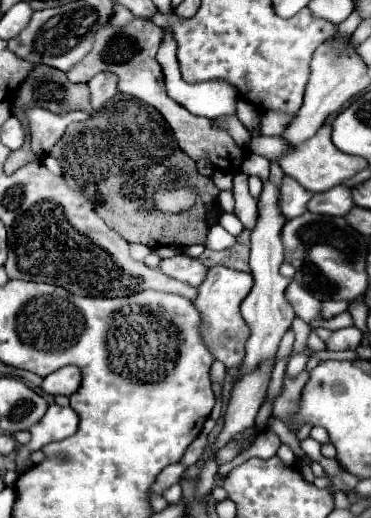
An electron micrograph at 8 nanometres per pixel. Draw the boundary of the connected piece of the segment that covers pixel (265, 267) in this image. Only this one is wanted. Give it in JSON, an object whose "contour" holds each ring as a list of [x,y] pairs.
{"contour":[[[272,162],[270,180],[264,184],[264,190],[258,198],[258,224],[252,230],[252,248],[250,248],[250,268],[252,268],[252,276],[254,276],[254,288],[242,302],[242,318],[246,320],[246,324],[250,328],[250,338],[246,342],[244,362],[238,368],[234,382],[242,380],[246,374],[254,372],[262,362],[276,358],[278,344],[294,320],[294,310],[284,298],[284,290],[292,280],[280,276],[280,272],[278,272],[280,264],[284,262],[280,230],[286,222],[286,218],[282,218],[282,214],[278,212],[278,186],[280,186],[282,176],[284,176],[284,172],[280,170],[280,166],[276,166],[276,162]]]}

